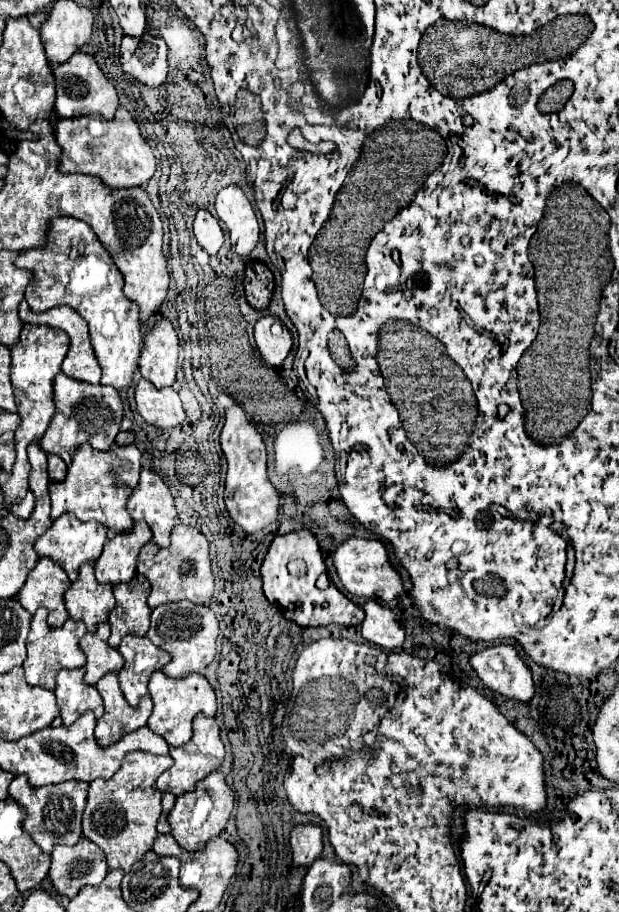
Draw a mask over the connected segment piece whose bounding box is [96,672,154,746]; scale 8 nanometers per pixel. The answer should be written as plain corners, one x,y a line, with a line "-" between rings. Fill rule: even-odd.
108,672
104,678
98,680
96,684
102,700
104,700
104,716
98,720
96,726
96,740
102,746
112,746
118,742
124,734
146,726
154,702
152,696
144,696
136,708
126,704
124,694
120,692
118,686
118,674

